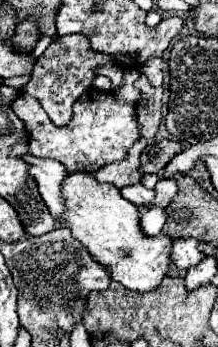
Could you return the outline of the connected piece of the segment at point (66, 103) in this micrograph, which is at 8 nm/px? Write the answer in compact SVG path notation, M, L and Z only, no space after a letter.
M75 33L75 35L65 35L65 37L57 37L47 49L45 53L37 59L35 67L33 67L33 73L31 73L31 79L29 83L23 87L23 93L35 97L45 113L49 115L49 119L61 127L61 125L69 125L71 121L71 115L73 115L73 103L79 99L79 95L83 91L87 91L97 73L95 69L101 67L101 65L119 65L119 67L125 67L129 61L129 55L105 55L105 53L99 53L99 51L93 51L89 49L89 37L87 35L81 35L81 33Z

